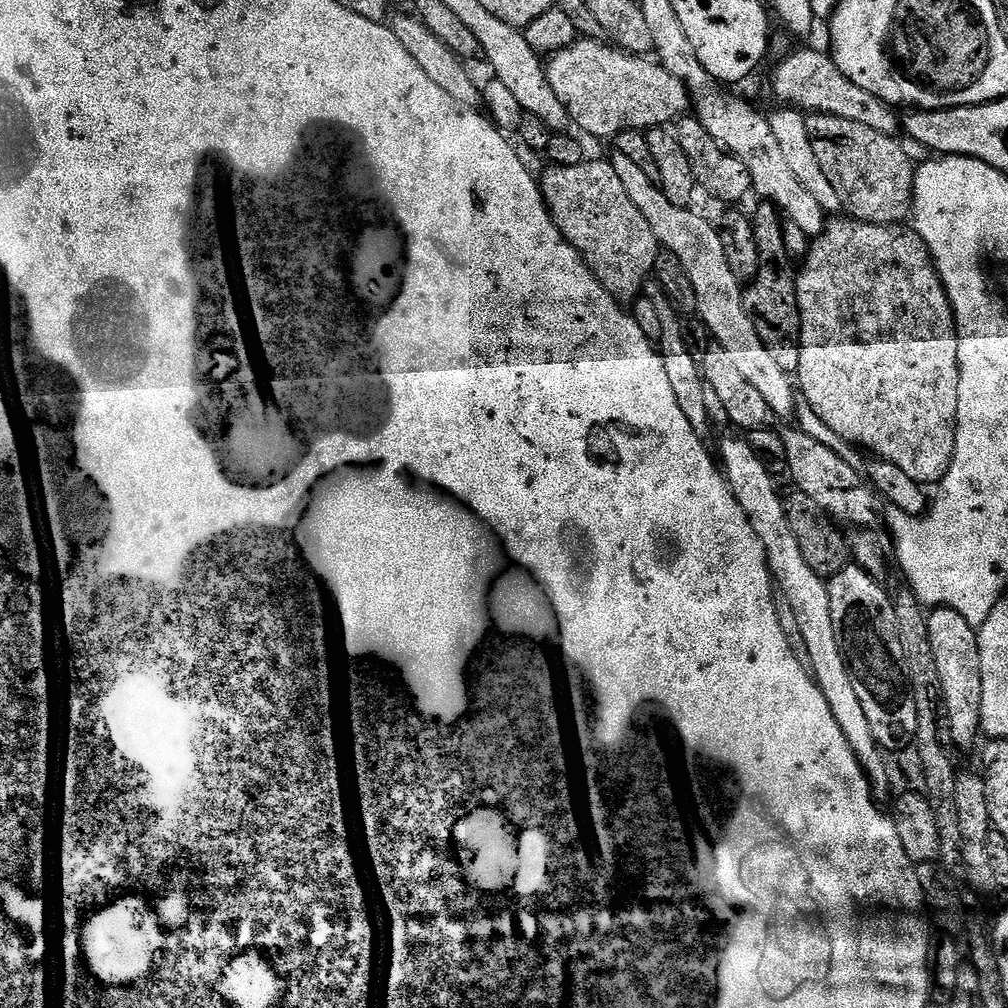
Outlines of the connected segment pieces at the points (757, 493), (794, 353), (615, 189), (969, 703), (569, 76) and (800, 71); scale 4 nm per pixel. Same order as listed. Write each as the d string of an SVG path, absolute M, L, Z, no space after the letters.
M747 439L722 441L720 460L729 492L734 494L739 511L750 522L752 535L760 539L761 549L768 555L768 567L772 569L774 579L782 584L783 592L794 606L795 617L798 618L799 628L809 650L807 663L810 665L810 675L822 690L842 734L846 734L846 742L850 742L850 750L854 750L861 770L872 785L875 799L884 802L888 796L888 764L884 761L886 753L874 738L874 730L870 730L870 721L862 711L862 701L854 690L848 664L844 661L840 643L834 634L834 618L830 618L830 594L825 577L814 574L814 570L810 570L810 562L802 558L802 546L798 546L798 538L794 538L786 522L781 493L776 493L777 481L768 473L766 466L762 466L758 454L754 454Z
M760 202L750 219L760 265L756 277L743 289L744 309L769 350L775 352L776 361L785 370L795 370L800 364L800 307L796 293L798 268L790 254L786 254L782 213L775 204Z
M585 159L578 166L548 166L538 180L540 191L544 194L544 201L549 214L554 218L558 230L571 244L580 251L588 269L598 278L600 285L611 294L615 300L621 302L635 301L644 291L656 267L656 256L662 251L662 245L657 240L650 222L642 218L642 210L630 202L630 194L626 194L626 186L622 186L622 178L614 174L614 166L607 159Z
M934 608L927 613L928 641L938 666L942 708L946 713L946 728L953 745L968 748L981 735L980 711L982 710L982 674L978 654L978 632L958 614L958 610Z
M577 39L575 44L557 52L547 61L546 71L550 86L554 94L558 94L562 106L566 106L571 123L592 136L615 138L620 132L664 128L681 119L690 108L688 87L678 82L670 70L663 68L655 59L633 56L631 52L608 42Z
M827 51L796 52L788 57L773 74L772 88L780 102L808 114L837 116L850 122L862 122L862 126L870 126L870 130L878 130L878 134L887 136L896 136L902 128L901 117L896 117L897 109L870 94L870 90L854 86L854 82L850 82L850 78L838 70L835 60Z

